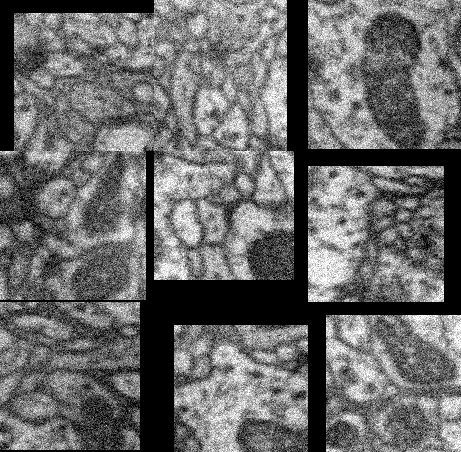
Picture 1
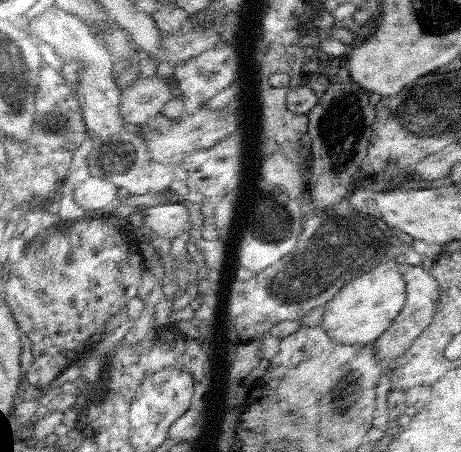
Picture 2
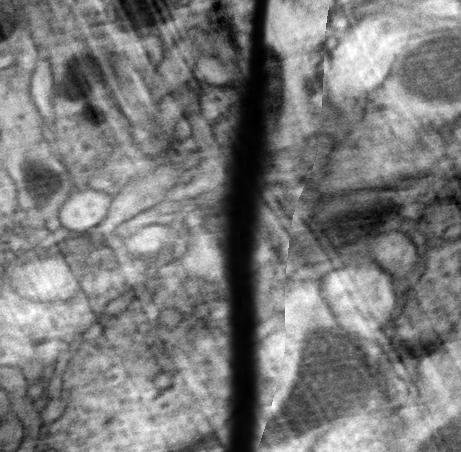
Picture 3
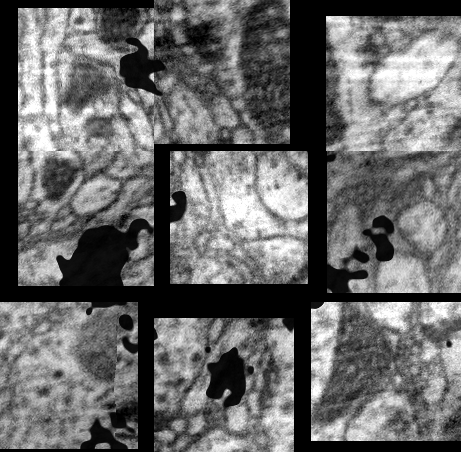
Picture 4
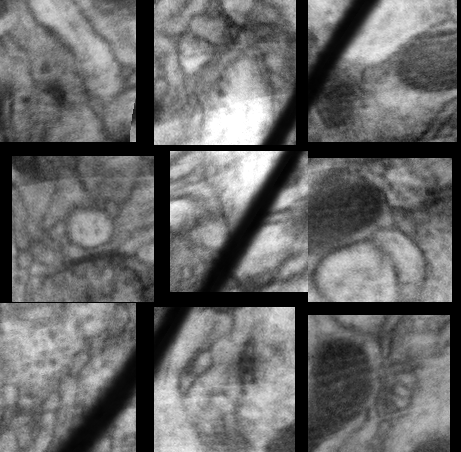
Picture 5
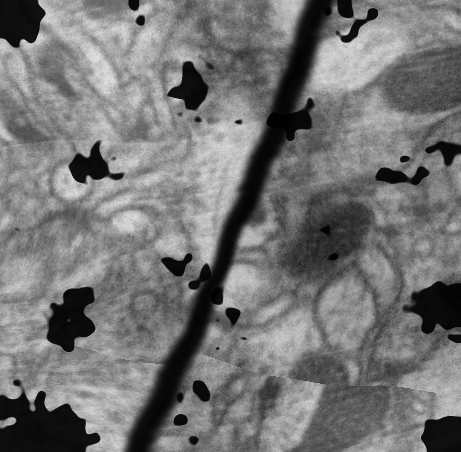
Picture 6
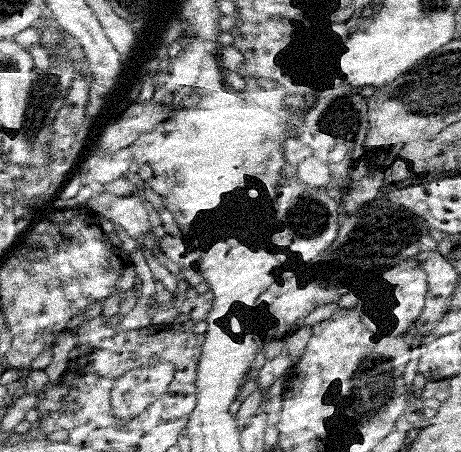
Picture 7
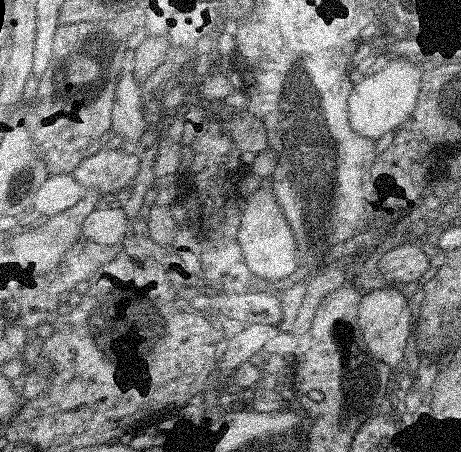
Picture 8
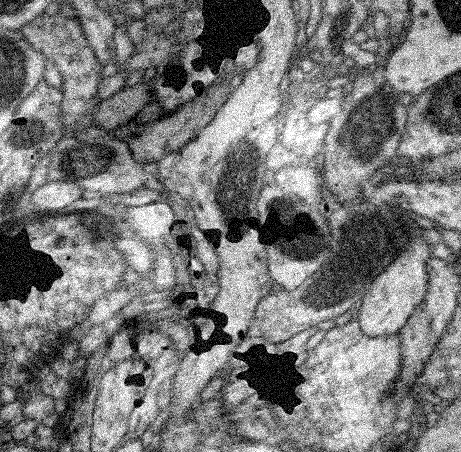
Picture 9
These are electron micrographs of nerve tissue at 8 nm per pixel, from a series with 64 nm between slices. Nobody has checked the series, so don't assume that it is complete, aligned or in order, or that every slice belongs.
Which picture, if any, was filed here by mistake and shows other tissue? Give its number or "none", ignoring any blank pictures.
1

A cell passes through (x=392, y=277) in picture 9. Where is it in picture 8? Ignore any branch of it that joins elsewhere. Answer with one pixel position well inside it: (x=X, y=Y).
(x=386, y=322)

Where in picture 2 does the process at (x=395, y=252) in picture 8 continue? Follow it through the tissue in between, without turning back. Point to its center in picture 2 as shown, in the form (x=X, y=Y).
(x=425, y=288)

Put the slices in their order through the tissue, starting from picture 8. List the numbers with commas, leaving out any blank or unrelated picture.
8, 4, 3, 6, 5, 7, 2, 9

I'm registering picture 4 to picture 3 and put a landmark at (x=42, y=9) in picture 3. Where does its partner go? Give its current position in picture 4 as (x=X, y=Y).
(x=48, y=14)

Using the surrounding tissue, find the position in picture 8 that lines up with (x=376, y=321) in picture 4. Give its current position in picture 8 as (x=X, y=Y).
(x=373, y=352)

